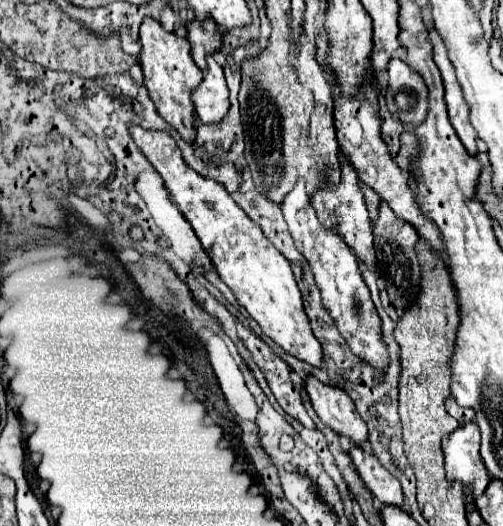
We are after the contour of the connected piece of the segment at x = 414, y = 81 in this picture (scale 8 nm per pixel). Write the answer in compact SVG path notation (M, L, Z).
M398 57L388 65L386 105L402 123L420 125L428 115L428 91L422 77Z

